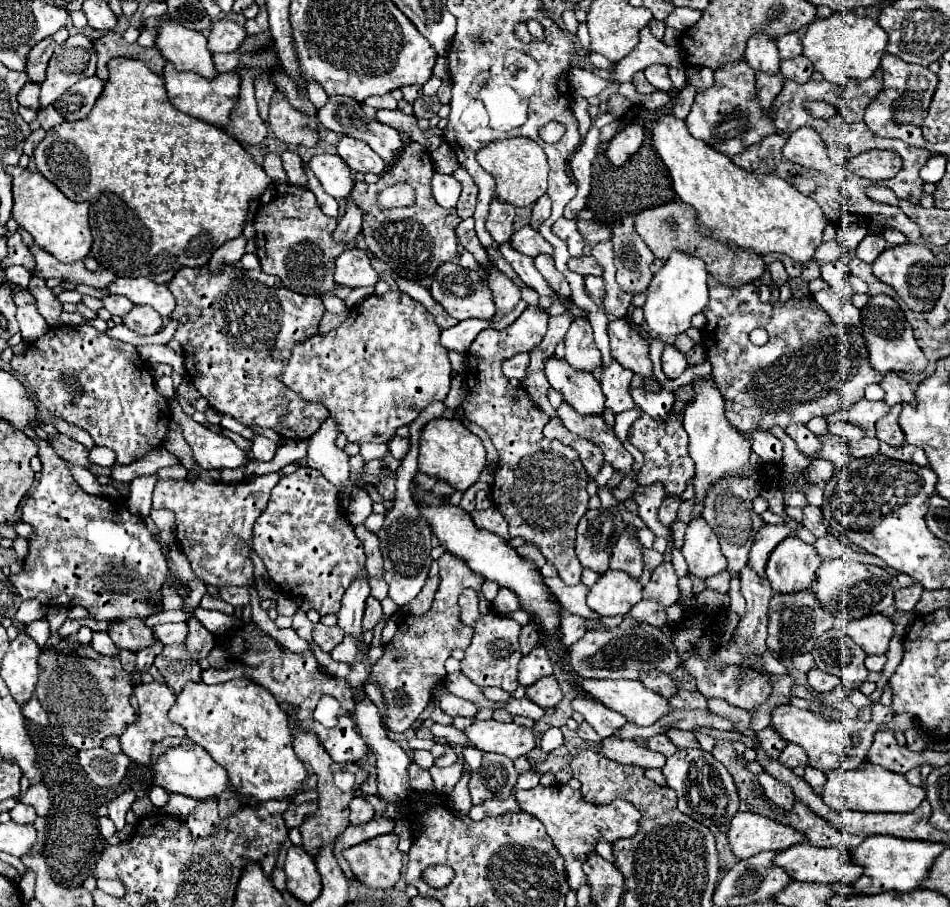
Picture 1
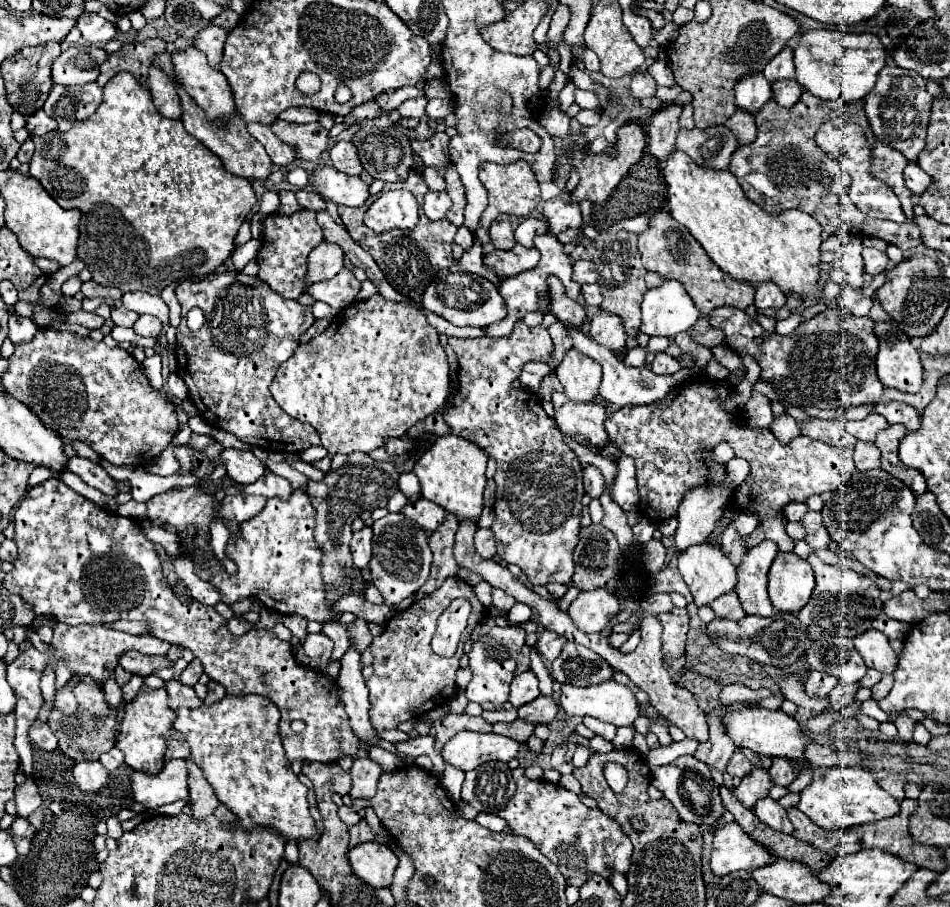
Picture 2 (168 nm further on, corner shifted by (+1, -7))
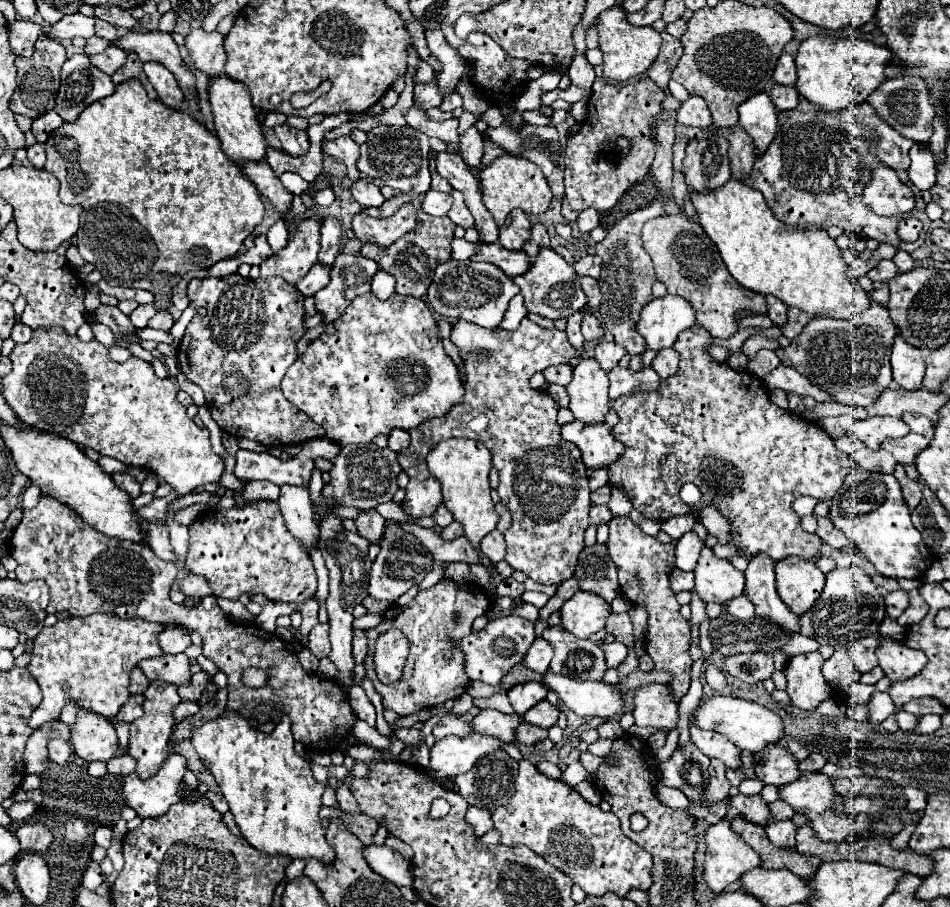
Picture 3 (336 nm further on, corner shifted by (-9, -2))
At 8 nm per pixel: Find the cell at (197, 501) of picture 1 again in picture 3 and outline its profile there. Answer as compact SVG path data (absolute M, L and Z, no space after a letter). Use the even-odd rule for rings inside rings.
M245 482L243 498L245 498L245 502L277 500L279 498L279 486L273 482Z

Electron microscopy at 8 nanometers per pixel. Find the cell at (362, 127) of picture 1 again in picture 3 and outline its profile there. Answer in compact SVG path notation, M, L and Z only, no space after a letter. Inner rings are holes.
M377 126L367 132L367 142L361 144L359 172L371 180L391 186L399 192L427 192L431 184L429 174L429 138L421 130L409 126Z

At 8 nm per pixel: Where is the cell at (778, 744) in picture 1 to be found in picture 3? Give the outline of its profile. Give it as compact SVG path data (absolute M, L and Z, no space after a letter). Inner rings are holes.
M737 794L737 796L733 796L731 808L729 808L729 814L725 816L725 820L731 820L737 814L741 814L741 816L749 818L751 822L757 822L757 824L765 824L767 818L771 816L769 804L761 798L761 794L755 794L755 796Z

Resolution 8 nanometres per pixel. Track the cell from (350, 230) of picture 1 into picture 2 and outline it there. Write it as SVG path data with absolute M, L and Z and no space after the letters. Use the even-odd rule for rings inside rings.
M323 241L307 259L307 285L335 277L343 269L343 259L345 255L339 245Z

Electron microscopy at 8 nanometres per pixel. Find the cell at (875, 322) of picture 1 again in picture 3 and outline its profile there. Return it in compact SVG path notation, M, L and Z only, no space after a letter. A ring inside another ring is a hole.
M901 334L895 336L893 352L891 352L891 366L893 366L893 380L905 390L919 390L923 376L925 376L925 362L921 350L909 346Z

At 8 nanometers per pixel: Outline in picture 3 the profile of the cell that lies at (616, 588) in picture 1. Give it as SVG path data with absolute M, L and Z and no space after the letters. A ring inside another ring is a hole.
M575 592L561 608L561 626L577 638L589 638L591 634L605 628L605 620L611 614L609 602L599 594Z

